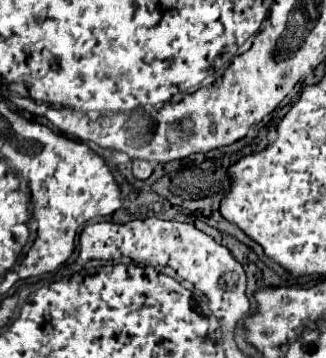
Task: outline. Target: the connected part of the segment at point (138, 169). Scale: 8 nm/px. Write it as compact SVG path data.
M137 159L137 163L133 163L133 175L137 177L137 179L147 179L149 175L153 173L153 165L149 163L149 161L139 161Z

